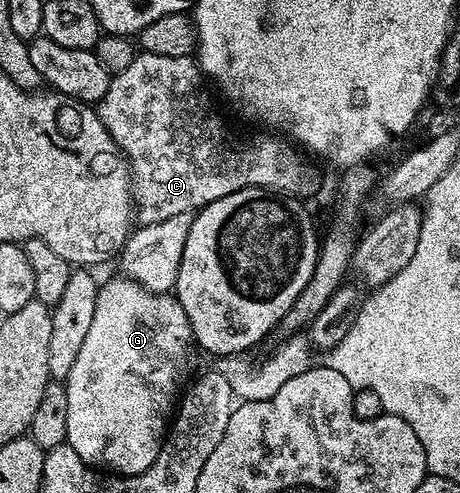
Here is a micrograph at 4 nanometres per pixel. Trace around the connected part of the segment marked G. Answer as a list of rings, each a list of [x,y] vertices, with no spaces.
[[[125,276],[105,281],[100,287],[98,300],[95,301],[93,323],[90,324],[89,334],[85,337],[85,343],[82,344],[81,351],[78,352],[78,357],[74,360],[74,368],[70,368],[70,376],[66,379],[66,436],[68,437],[66,444],[70,448],[74,448],[74,452],[78,452],[78,456],[87,466],[101,472],[111,472],[116,476],[123,475],[125,472],[138,474],[146,472],[146,468],[154,464],[154,460],[164,445],[166,431],[169,429],[170,419],[173,417],[174,407],[178,402],[178,395],[185,385],[184,377],[188,374],[188,365],[192,362],[190,350],[193,350],[193,344],[194,339],[189,318],[175,295],[156,294],[137,283],[135,279]]]

